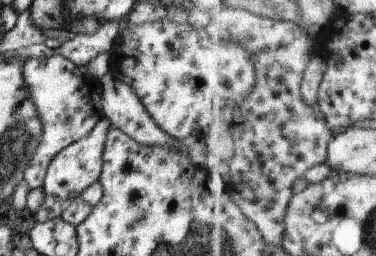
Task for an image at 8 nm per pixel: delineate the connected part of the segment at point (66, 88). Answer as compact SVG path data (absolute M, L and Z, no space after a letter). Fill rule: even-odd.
M54 54L49 58L27 58L22 70L29 95L44 127L33 159L24 171L24 181L29 191L23 207L25 210L36 213L46 198L42 185L52 159L63 148L89 135L97 121L104 115L100 101L99 80L93 78L66 57Z

